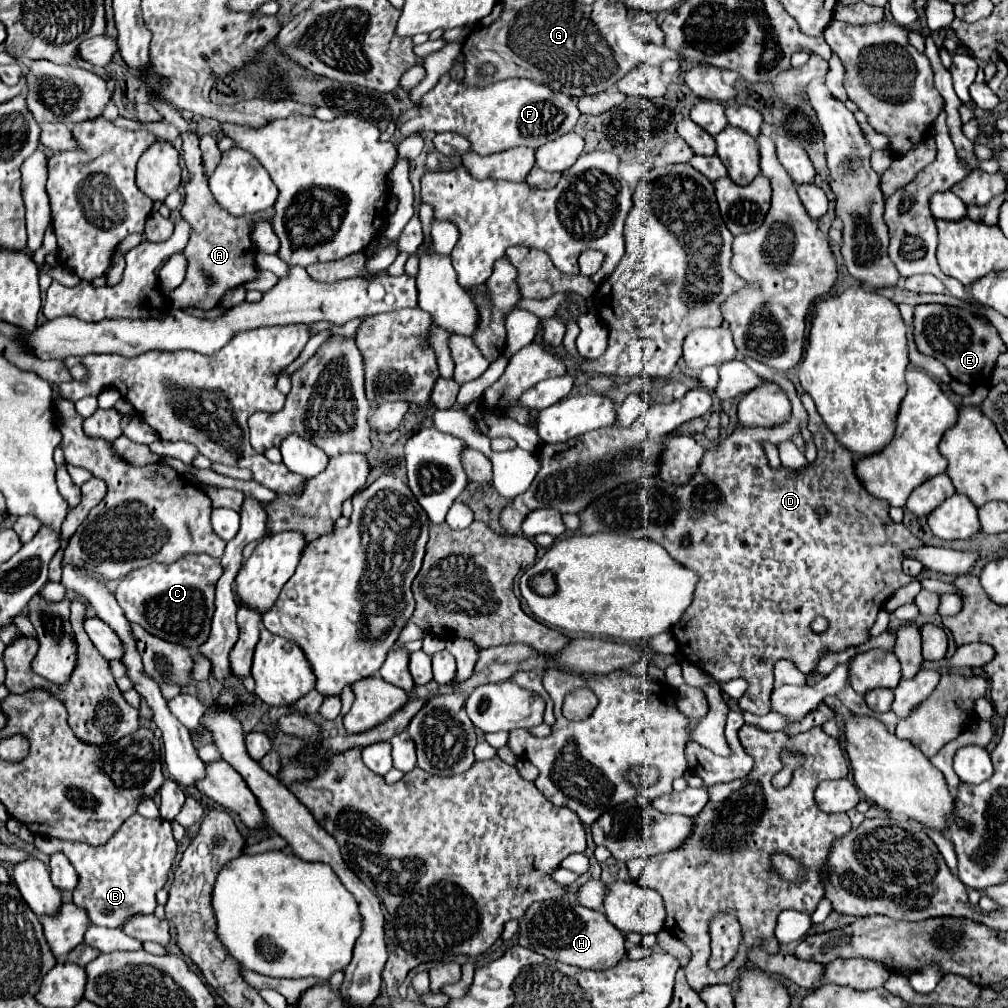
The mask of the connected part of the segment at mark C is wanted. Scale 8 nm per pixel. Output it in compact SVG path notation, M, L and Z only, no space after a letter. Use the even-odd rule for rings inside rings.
M186 554L174 564L152 562L140 570L132 570L132 574L118 584L116 598L124 610L124 616L132 624L142 626L146 632L162 640L182 644L186 648L198 648L210 634L214 586L220 576L222 566L218 558Z

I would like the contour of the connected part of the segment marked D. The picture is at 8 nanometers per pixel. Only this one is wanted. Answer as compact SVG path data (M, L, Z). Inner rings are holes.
M748 356L743 362L759 376L778 382L790 398L792 416L782 428L772 430L772 434L760 434L760 428L736 428L732 436L706 450L698 474L688 484L672 486L664 480L658 482L656 478L642 478L628 486L618 486L604 494L604 498L592 502L588 510L580 512L580 520L582 534L614 532L632 538L650 538L672 554L672 560L700 576L692 604L672 628L672 634L680 644L678 652L718 682L744 678L748 682L748 690L738 700L742 712L764 716L772 710L770 682L774 664L778 660L790 660L800 672L810 674L828 652L834 654L850 646L864 644L870 638L868 632L884 602L898 588L914 580L902 570L904 554L918 550L924 544L904 524L892 522L888 516L890 504L870 496L856 480L850 450L846 450L826 428L810 394L802 394L800 402L794 384L784 378L784 374ZM806 422L818 448L816 462L808 464L800 474L788 474L784 468L774 472L768 466L764 442L778 446L784 440L792 440ZM818 506L826 508L828 514L818 514ZM818 616L826 618L830 624L822 634L816 634L810 628Z

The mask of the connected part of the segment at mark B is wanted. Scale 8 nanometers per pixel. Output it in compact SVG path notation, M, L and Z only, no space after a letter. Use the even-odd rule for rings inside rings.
M140 814L130 816L104 846L40 836L36 836L34 846L46 856L54 852L64 852L68 856L78 874L74 904L88 910L92 924L106 928L120 928L138 914L154 914L156 890L168 882L168 874L176 858L176 840L172 836L170 822L164 818L148 820Z

